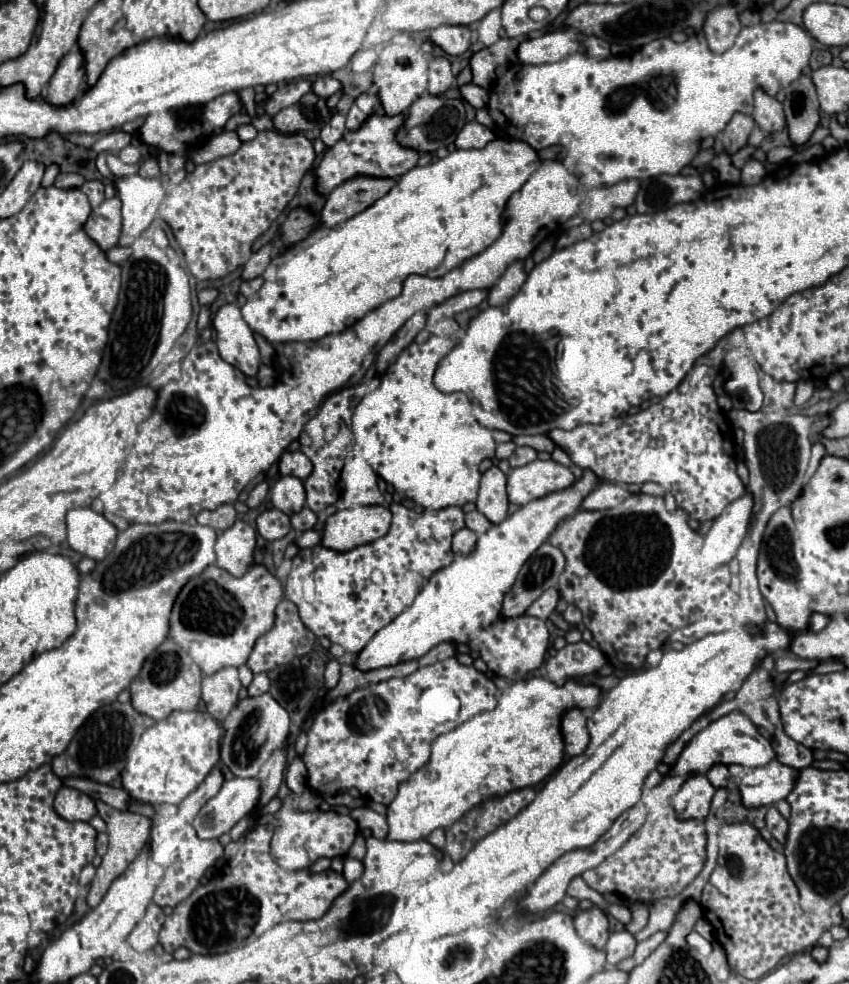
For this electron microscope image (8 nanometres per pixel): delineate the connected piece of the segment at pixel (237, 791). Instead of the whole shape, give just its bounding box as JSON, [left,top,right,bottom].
[193,778,261,838]

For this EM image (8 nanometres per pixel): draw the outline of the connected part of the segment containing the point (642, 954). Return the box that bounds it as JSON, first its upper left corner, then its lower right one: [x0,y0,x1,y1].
[633,932,667,964]

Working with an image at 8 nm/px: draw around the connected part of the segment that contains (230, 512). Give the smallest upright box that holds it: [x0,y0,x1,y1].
[197,504,237,532]

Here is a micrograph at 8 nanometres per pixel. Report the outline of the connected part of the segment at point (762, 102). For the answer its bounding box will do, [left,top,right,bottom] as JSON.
[753,88,785,134]

